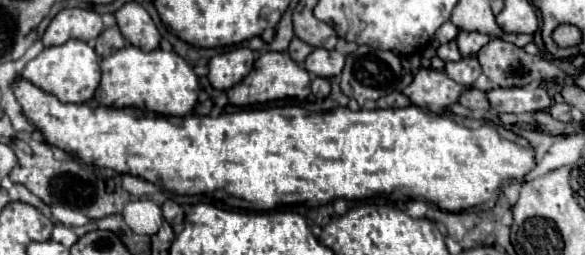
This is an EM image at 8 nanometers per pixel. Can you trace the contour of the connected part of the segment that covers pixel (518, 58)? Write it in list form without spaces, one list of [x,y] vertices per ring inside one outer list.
[[[491,38],[489,44],[485,44],[479,54],[477,60],[483,68],[483,74],[491,80],[491,84],[495,88],[515,88],[515,86],[539,86],[547,80],[553,80],[555,76],[559,76],[559,70],[549,64],[547,60],[543,60],[539,54],[531,56],[527,52],[523,52],[523,48],[517,48],[515,44],[501,40],[501,38]]]

